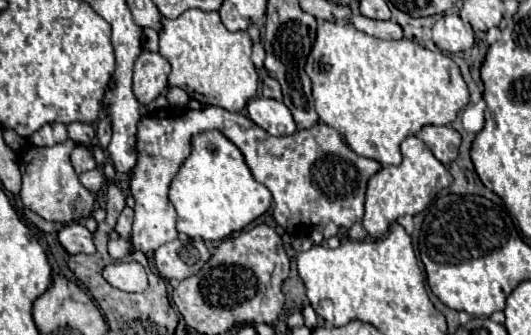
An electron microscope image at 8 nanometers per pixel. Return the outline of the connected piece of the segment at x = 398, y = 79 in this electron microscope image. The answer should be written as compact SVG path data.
M322 22L318 26L318 36L316 36L316 42L314 42L314 48L310 52L310 58L306 60L306 72L310 74L312 78L312 86L314 86L314 100L316 100L316 112L320 116L320 120L332 128L336 128L340 132L340 136L344 138L344 142L360 156L366 156L366 158L374 158L378 160L380 164L384 166L390 166L390 164L400 164L402 162L402 156L400 156L400 144L404 138L416 134L422 126L426 124L434 124L434 126L446 126L446 124L452 124L458 116L458 110L462 110L466 104L468 104L468 88L466 88L466 82L462 80L462 74L458 70L458 66L448 58L444 56L442 52L430 52L426 50L424 46L418 46L414 42L410 42L408 38L404 40L380 40L380 38L372 38L360 30L356 30L352 24L338 24L338 22Z

